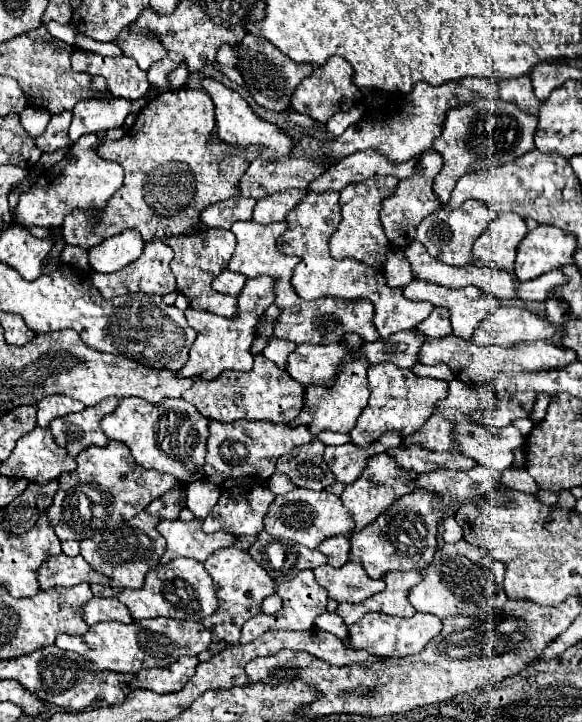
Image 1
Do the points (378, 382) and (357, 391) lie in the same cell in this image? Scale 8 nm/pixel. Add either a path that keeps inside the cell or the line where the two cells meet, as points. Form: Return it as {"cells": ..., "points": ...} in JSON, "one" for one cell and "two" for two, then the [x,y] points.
{"cells":"two","points":[[348,434],[357,424],[357,419],[361,416],[369,400],[370,391],[367,369],[369,369],[370,365]]}

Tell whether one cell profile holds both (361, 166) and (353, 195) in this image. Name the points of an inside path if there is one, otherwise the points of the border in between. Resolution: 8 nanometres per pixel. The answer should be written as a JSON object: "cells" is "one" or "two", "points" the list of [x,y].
{"cells":"two","points":[[340,192],[340,190],[346,188],[347,185],[366,181],[369,177],[372,176],[395,176],[397,177],[397,179],[400,180]]}

